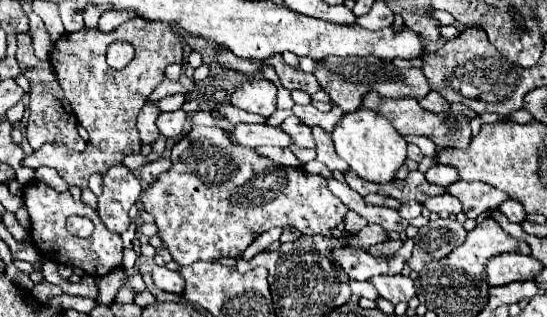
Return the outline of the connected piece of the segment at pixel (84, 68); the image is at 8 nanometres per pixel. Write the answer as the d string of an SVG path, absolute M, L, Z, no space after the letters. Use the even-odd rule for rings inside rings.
M130 20L120 24L112 34L102 34L100 30L80 30L74 34L64 34L52 48L50 54L50 62L52 68L60 80L60 86L66 94L66 100L72 104L74 114L78 118L78 122L88 130L90 140L84 152L73 152L68 147L56 146L54 144L45 144L34 154L26 156L22 164L30 166L30 168L40 168L40 166L50 166L54 168L70 186L78 186L78 188L86 188L88 186L88 178L92 174L104 174L108 172L108 168L120 164L124 160L124 156L128 154L140 154L140 136L136 130L136 116L138 112L144 108L144 104L148 102L150 92L154 90L164 80L164 70L170 64L182 62L182 44L180 38L172 32L170 24L148 24L148 20ZM112 42L128 42L134 48L134 58L128 62L126 68L122 70L114 70L108 66L106 62L106 50Z

